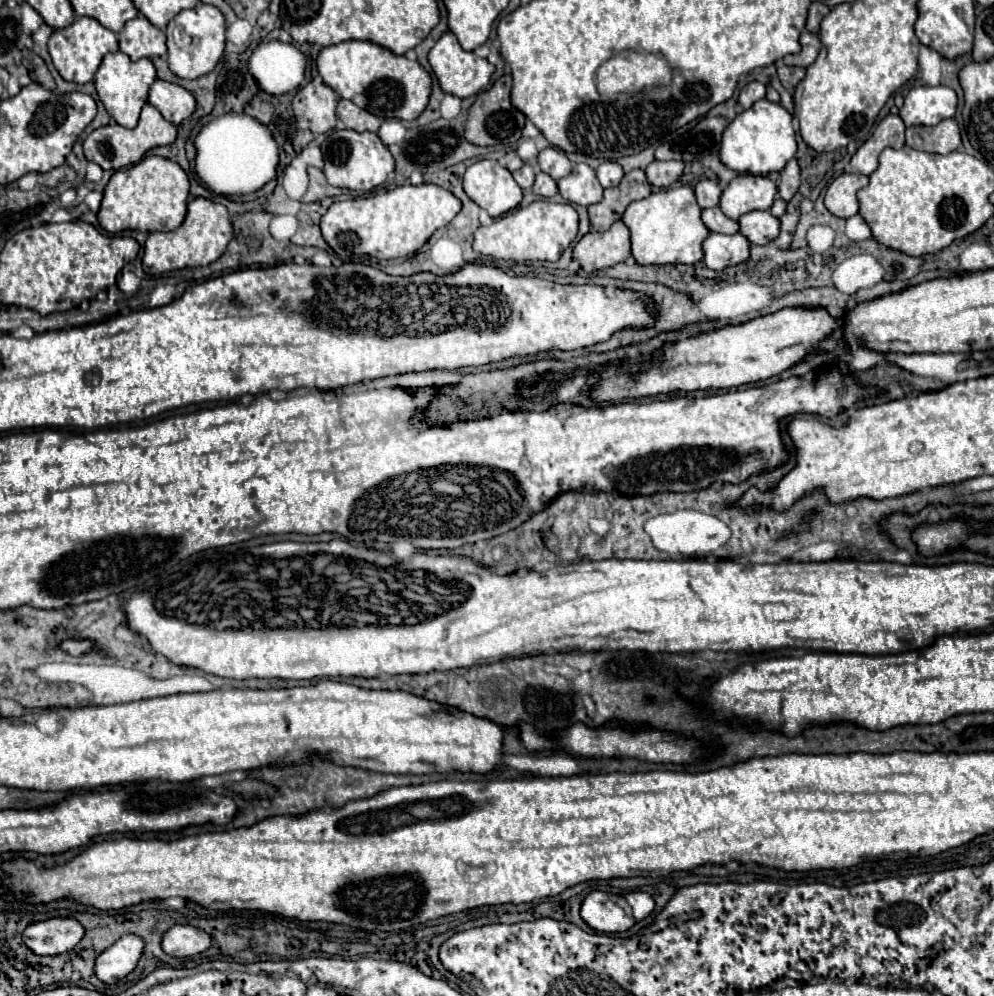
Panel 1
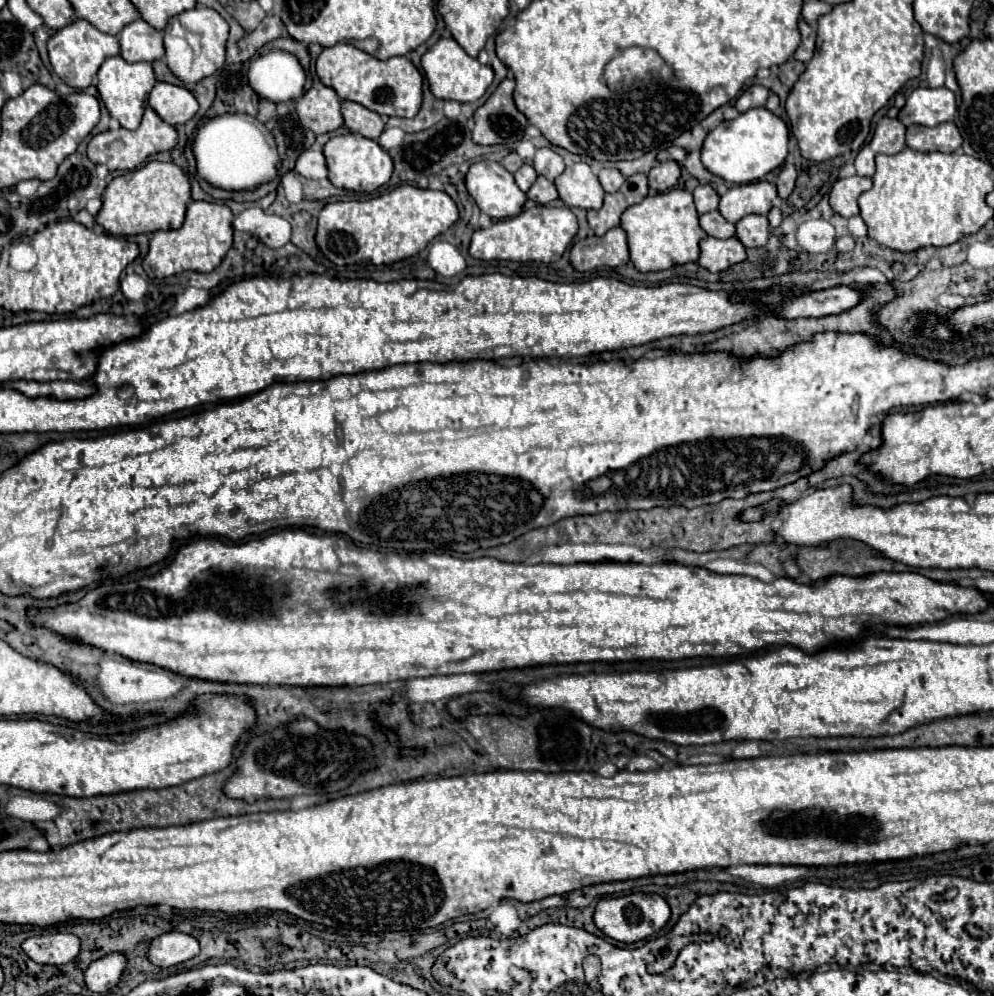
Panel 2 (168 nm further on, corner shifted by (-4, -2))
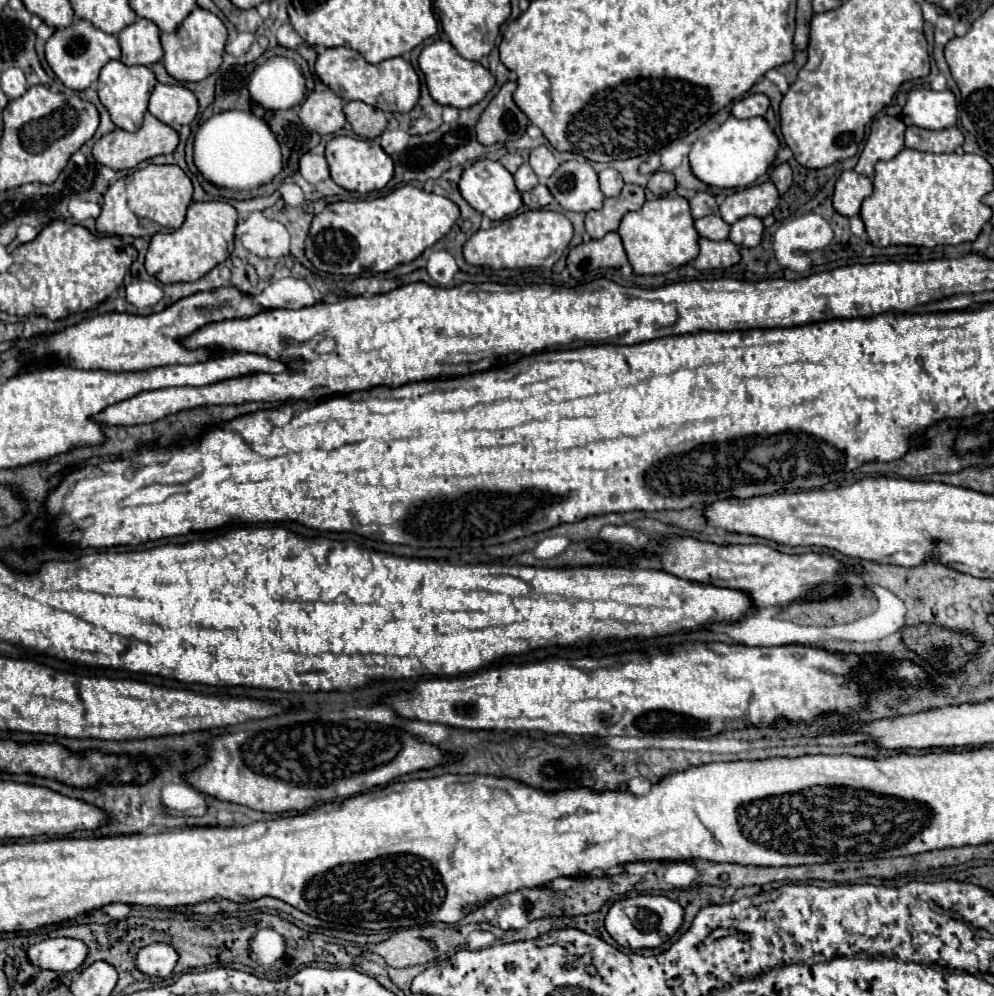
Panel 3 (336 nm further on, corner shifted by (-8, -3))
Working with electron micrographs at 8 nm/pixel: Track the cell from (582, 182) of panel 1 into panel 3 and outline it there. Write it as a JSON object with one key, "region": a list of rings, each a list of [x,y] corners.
{"region":[[[586,161],[562,163],[546,185],[554,199],[568,211],[588,213],[602,207],[604,195],[598,187],[598,175]]]}

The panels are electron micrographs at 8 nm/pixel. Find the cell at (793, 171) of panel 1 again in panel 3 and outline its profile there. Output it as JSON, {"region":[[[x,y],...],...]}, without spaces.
{"region":[[[782,163],[782,165],[774,167],[772,183],[776,185],[776,189],[778,189],[780,195],[784,195],[790,189],[790,185],[792,185],[792,169],[790,169],[788,163]]]}

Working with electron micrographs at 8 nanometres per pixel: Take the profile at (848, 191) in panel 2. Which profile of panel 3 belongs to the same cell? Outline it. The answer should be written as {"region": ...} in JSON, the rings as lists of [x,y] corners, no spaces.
{"region":[[[844,171],[836,181],[834,189],[834,209],[844,217],[854,217],[860,213],[862,201],[872,193],[872,181],[856,171]]]}

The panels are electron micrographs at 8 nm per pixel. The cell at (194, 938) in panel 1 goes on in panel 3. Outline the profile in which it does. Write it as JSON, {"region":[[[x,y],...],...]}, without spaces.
{"region":[[[152,943],[142,947],[136,957],[136,965],[142,973],[152,977],[168,977],[178,963],[178,951],[168,943]]]}

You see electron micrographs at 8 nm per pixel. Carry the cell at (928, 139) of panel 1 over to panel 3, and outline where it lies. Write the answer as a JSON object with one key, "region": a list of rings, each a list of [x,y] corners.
{"region":[[[908,127],[906,129],[906,147],[928,153],[954,153],[956,147],[964,143],[964,135],[958,127],[948,127],[940,131]]]}

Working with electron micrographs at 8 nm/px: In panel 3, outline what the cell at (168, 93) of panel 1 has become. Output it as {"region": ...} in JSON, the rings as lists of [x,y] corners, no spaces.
{"region":[[[158,83],[150,95],[148,111],[178,131],[182,125],[194,121],[198,113],[198,99],[182,85]]]}

